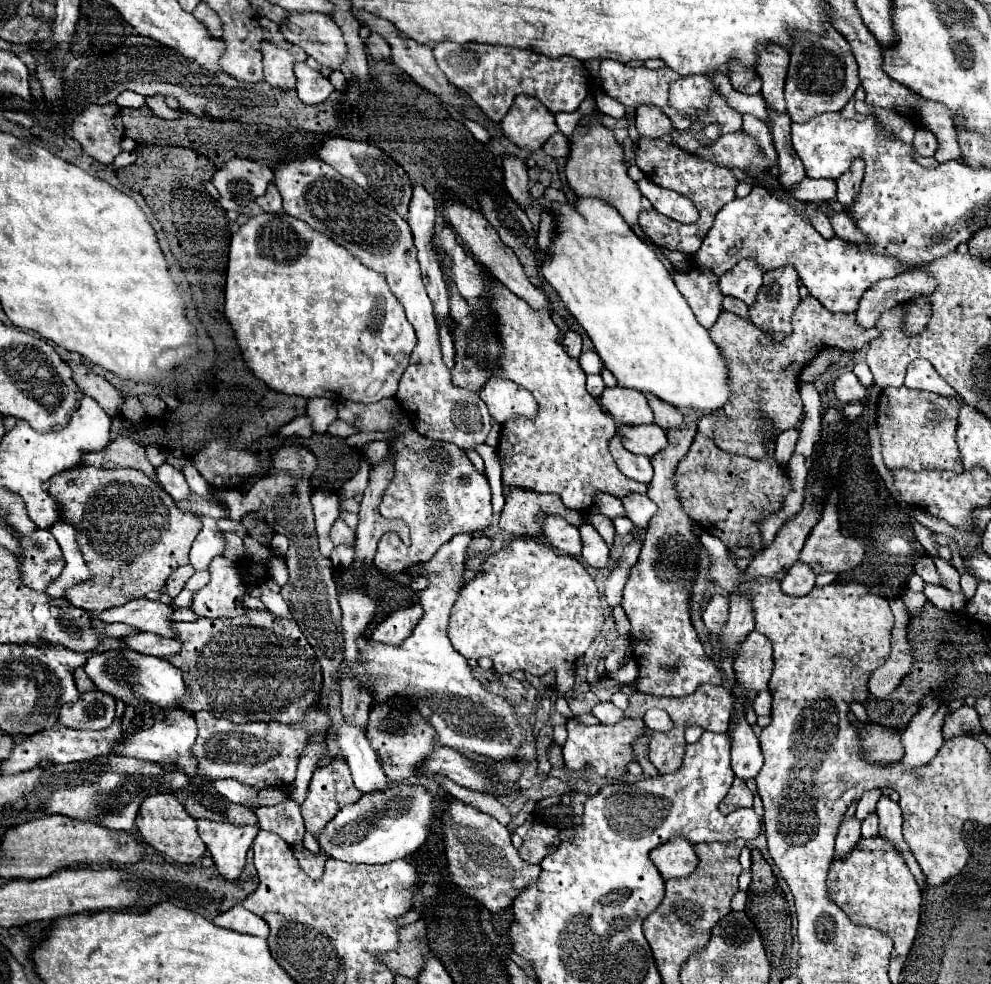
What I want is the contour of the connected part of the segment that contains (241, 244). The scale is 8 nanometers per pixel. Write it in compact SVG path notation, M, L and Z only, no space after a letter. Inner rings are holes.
M286 212L252 216L244 226L240 226L238 232L234 232L232 242L230 242L230 254L228 254L228 270L226 270L226 308L224 308L224 314L226 314L228 322L232 324L232 330L238 338L238 344L240 344L240 350L242 350L242 356L244 356L248 368L260 380L264 380L266 386L270 386L272 390L282 392L282 394L296 394L296 396L304 396L304 398L322 396L322 398L330 398L334 402L354 400L354 402L364 402L364 404L378 402L382 398L392 398L398 390L398 382L400 382L400 378L408 366L410 354L416 346L414 328L406 320L402 304L390 292L386 278L374 270L366 268L358 258L354 258L350 252L346 252L346 248L332 242L328 236L316 232L306 222L296 220L296 218L288 216Z

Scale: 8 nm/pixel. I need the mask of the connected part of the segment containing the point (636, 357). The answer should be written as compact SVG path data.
M540 198L540 204L544 208L552 208L558 218L552 254L542 262L540 272L544 280L548 280L550 286L558 292L570 314L584 328L596 348L596 354L614 374L618 384L644 394L654 394L662 402L668 402L670 406L684 412L694 412L698 416L724 410L734 394L726 358L718 344L712 342L708 330L696 320L692 308L678 292L672 274L660 262L654 248L640 240L622 220L616 208L602 200L582 198L560 206Z

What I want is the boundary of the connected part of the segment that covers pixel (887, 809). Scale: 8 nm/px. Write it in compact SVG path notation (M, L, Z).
M882 794L882 798L878 800L878 806L876 806L876 814L880 818L880 836L886 838L888 842L892 842L898 848L898 852L902 854L904 862L908 864L910 872L914 874L918 886L926 888L926 876L920 870L918 862L914 860L912 852L908 850L908 846L902 838L902 812L900 812L900 806L896 802L892 802L888 796Z

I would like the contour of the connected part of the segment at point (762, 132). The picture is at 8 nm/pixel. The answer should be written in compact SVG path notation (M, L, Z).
M746 114L744 116L744 126L742 126L750 136L754 136L758 142L760 142L760 146L762 146L762 150L764 150L764 154L766 154L766 158L768 158L768 164L770 164L770 172L774 174L774 176L778 176L780 174L780 170L778 170L778 166L776 166L776 150L774 150L774 144L772 144L772 134L770 134L770 130L766 128L766 124L764 122L760 122L758 118L754 118L754 116L750 116L750 114Z

